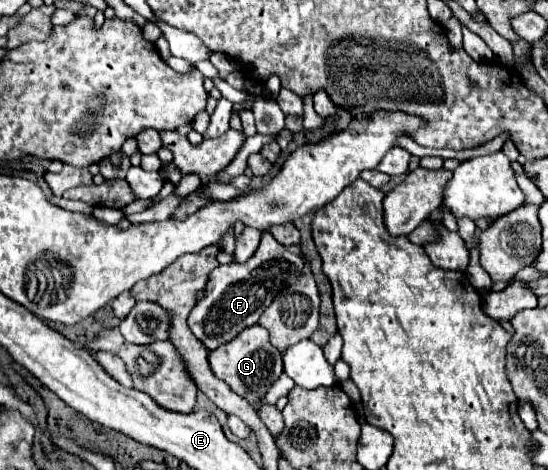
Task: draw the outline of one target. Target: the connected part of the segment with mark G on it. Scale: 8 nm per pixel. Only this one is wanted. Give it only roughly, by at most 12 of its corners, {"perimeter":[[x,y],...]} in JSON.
{"perimeter":[[258,324],[212,350],[212,372],[250,404],[282,374]]}

